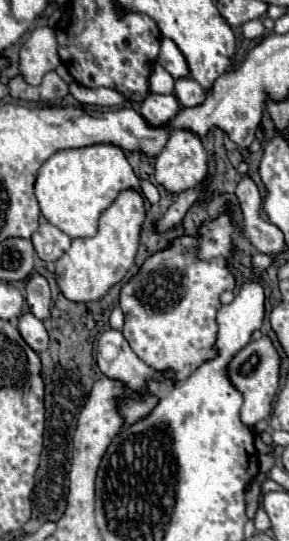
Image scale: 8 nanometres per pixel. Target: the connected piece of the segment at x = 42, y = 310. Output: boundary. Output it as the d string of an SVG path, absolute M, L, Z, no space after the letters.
M34 273L26 283L26 303L30 313L40 321L50 317L50 287L48 281L38 273Z

